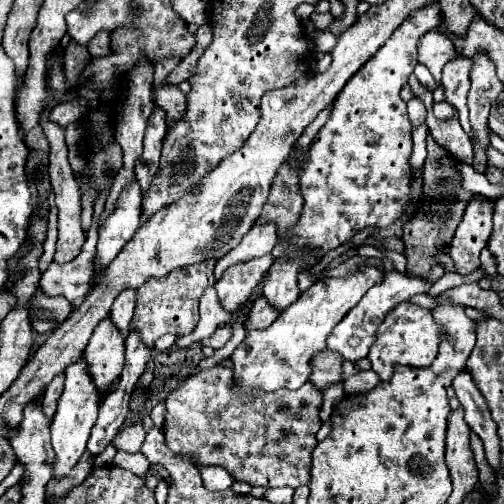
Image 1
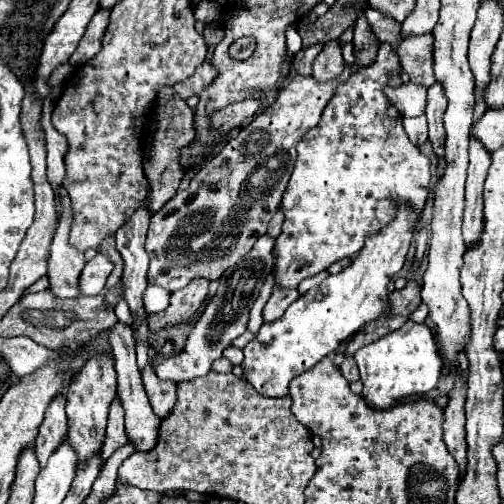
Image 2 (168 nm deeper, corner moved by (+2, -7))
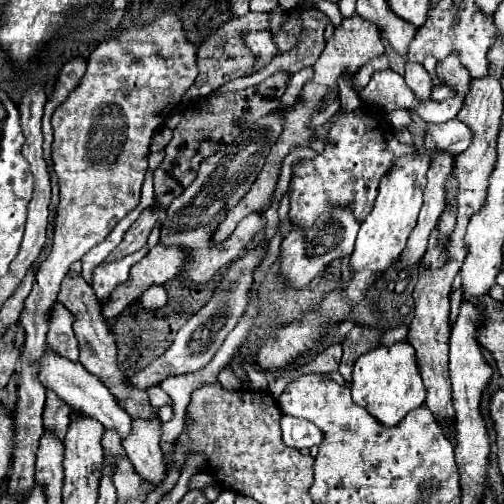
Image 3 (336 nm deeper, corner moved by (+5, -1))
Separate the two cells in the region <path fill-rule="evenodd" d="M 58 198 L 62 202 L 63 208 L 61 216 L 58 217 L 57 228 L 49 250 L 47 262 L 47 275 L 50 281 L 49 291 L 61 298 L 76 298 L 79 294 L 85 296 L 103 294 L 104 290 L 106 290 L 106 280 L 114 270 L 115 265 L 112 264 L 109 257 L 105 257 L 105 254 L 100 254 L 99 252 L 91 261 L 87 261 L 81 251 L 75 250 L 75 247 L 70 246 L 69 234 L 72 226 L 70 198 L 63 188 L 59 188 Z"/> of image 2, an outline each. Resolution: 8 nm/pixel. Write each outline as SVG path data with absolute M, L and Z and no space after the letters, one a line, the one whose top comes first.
M59 188L62 202L61 216L57 220L57 228L49 250L47 275L50 281L49 291L61 298L79 296L79 280L87 260L81 251L70 246L69 234L72 226L72 209L70 198L65 189Z
M98 254L87 261L80 274L79 280L79 294L85 296L96 296L103 294L106 290L106 280L112 271L114 270L112 261L109 257L105 257L105 254Z

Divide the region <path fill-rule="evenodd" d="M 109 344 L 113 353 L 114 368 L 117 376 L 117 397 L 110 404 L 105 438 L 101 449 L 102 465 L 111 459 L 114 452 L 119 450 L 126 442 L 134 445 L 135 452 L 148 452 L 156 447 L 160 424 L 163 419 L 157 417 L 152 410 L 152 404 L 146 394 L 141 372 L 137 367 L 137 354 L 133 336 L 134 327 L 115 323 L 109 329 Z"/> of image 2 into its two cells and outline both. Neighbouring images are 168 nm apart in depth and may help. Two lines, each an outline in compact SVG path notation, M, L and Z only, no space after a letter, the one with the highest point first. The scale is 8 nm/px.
M115 323L114 327L109 329L109 344L113 353L114 368L117 376L117 396L120 398L123 410L125 412L125 433L128 442L134 445L135 452L148 452L156 447L160 424L163 419L157 417L152 410L152 404L146 394L141 372L137 367L137 354L133 336L134 327Z
M117 396L109 408L105 438L100 454L102 465L109 461L114 452L122 448L126 442L128 442L128 437L125 433L125 412Z

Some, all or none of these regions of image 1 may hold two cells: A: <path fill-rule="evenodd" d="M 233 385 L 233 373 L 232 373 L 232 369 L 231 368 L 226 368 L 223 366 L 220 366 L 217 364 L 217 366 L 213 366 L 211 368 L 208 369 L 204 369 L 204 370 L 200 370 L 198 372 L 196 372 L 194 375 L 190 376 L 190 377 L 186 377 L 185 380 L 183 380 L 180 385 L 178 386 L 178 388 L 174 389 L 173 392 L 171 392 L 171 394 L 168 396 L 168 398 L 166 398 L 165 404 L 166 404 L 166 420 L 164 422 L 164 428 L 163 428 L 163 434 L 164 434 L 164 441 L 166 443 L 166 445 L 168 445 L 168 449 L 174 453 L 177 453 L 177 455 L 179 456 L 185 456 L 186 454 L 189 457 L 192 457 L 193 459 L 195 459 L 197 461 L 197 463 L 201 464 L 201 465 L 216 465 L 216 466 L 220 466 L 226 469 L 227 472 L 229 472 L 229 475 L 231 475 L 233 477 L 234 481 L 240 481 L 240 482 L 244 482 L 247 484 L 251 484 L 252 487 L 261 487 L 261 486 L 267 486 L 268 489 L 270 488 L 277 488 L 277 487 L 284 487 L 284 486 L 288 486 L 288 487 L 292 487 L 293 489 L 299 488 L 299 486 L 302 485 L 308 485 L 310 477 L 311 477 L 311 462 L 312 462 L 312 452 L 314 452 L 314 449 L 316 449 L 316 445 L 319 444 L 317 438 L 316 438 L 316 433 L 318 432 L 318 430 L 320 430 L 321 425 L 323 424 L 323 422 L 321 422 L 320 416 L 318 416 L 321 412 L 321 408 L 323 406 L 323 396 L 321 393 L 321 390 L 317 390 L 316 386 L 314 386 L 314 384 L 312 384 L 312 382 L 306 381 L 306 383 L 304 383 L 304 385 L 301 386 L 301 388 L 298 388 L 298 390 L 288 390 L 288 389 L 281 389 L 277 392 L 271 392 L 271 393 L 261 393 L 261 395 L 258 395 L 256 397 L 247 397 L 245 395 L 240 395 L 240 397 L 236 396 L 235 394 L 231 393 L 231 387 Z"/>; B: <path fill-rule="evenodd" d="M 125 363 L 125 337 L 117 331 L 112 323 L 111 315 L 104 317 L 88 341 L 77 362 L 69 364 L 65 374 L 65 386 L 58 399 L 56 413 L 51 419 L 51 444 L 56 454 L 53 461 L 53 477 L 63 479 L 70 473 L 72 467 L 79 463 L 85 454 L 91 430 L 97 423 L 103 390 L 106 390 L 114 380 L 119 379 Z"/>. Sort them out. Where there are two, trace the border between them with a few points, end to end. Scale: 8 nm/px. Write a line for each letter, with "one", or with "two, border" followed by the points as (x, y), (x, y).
A: one
B: two, border (83, 352), (87, 363), (87, 372), (101, 394)

